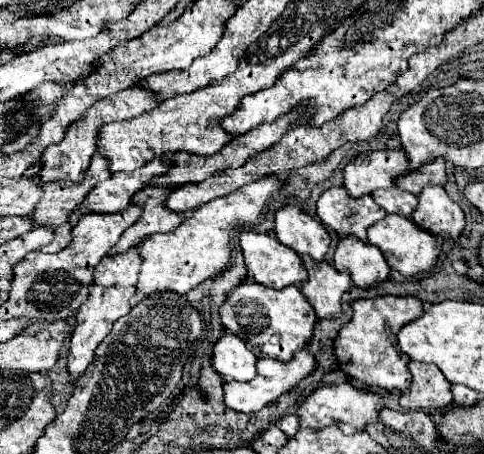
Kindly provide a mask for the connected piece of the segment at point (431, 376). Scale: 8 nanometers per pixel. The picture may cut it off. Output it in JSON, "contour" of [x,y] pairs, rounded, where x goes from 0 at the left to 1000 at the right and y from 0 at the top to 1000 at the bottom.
{"contour":[[[847,797],[843,811],[851,819],[851,850],[826,877],[835,903],[917,903],[934,894],[934,846],[905,806]]]}

